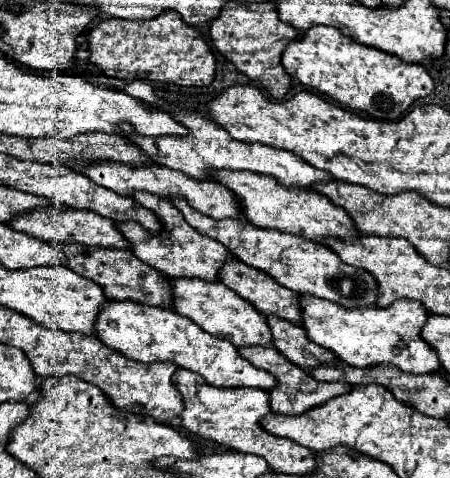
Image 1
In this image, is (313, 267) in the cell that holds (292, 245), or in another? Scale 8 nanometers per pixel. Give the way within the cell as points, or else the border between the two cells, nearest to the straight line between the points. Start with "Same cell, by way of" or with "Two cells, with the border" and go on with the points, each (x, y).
Same cell, by way of (303, 257)

